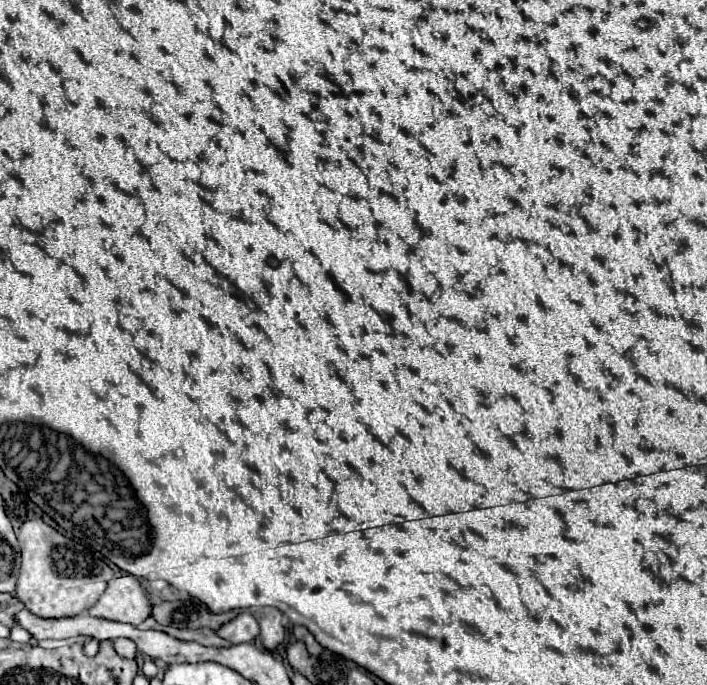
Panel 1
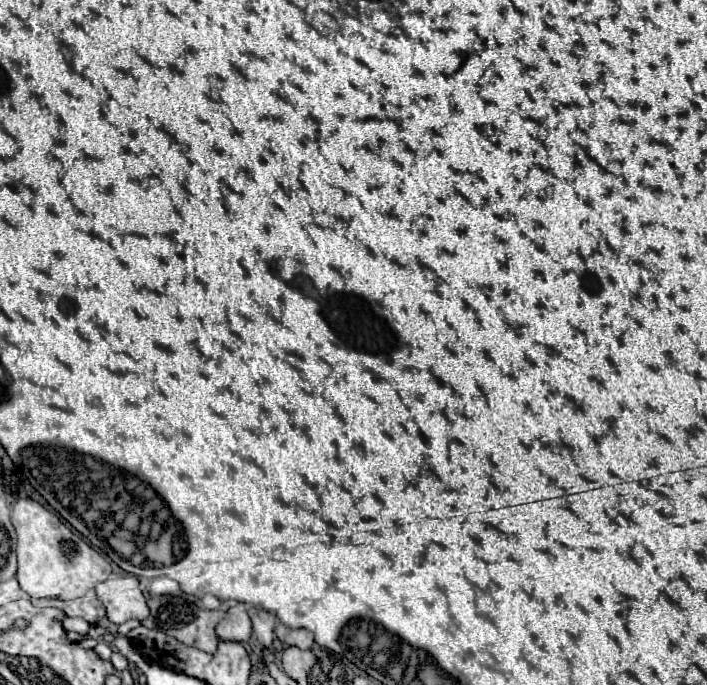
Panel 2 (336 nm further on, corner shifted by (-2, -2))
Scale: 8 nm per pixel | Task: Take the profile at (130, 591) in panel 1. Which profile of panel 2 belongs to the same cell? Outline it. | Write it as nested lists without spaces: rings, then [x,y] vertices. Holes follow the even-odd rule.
[[[117,576],[95,586],[97,598],[107,610],[107,618],[113,624],[123,624],[131,618],[143,622],[149,616],[145,596],[135,576]]]

